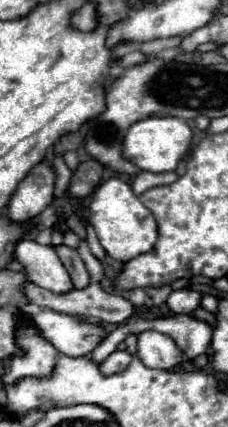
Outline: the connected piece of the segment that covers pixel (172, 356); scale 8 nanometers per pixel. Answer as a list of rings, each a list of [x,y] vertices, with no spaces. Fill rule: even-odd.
[[[154,330],[138,334],[138,358],[144,362],[144,366],[162,370],[176,370],[182,362],[182,354],[174,340]]]

